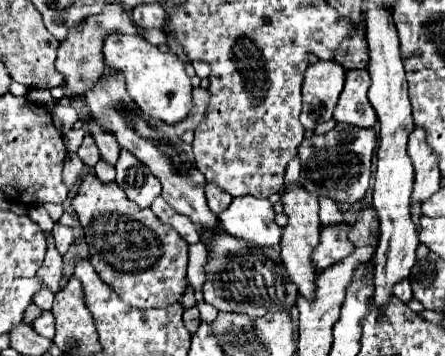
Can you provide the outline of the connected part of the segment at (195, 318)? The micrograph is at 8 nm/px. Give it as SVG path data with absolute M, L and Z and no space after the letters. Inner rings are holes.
M196 307L184 311L184 325L190 333L196 333L196 327L200 327L200 323L202 323L202 320L199 310Z

